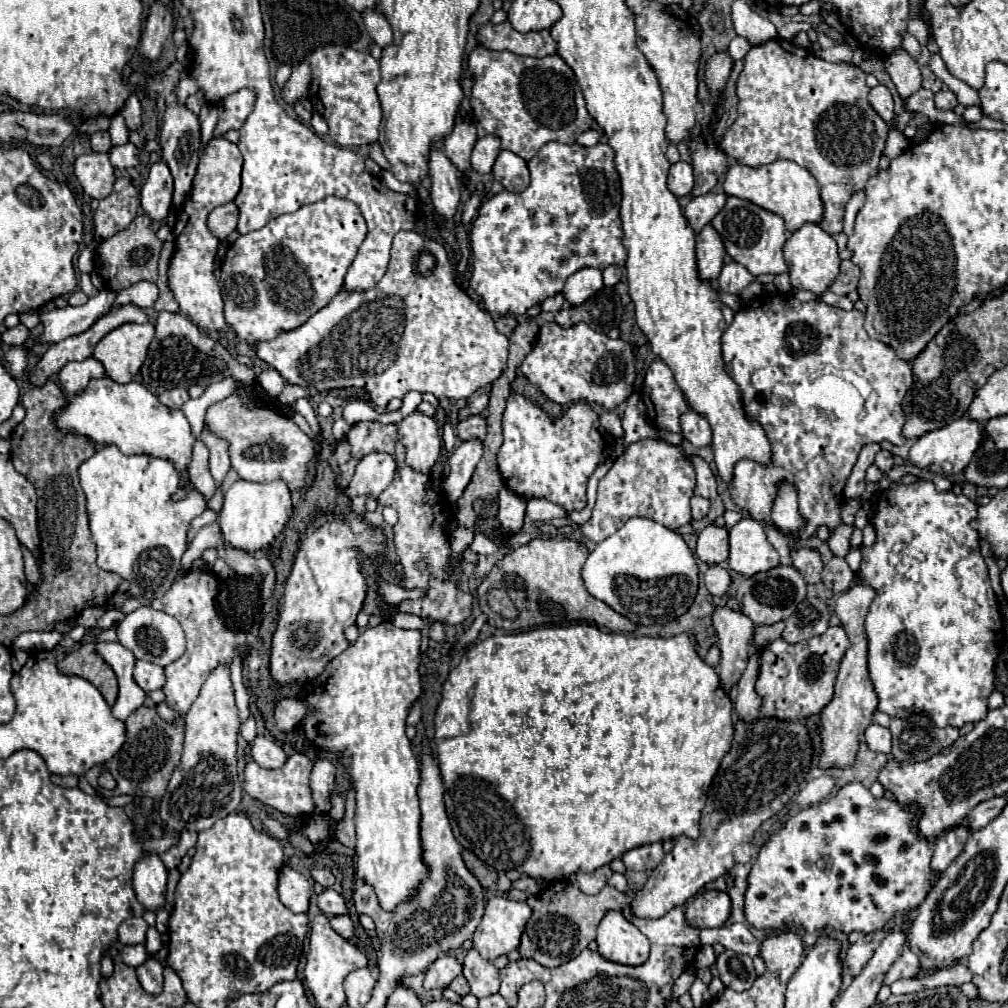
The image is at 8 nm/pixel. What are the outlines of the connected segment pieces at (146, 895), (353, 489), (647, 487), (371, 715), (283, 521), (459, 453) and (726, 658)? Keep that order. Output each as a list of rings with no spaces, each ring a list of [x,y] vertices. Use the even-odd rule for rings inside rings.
[[[144,854],[134,866],[134,892],[146,910],[158,910],[164,904],[168,870],[158,854]]]
[[[372,452],[360,460],[356,466],[356,474],[346,488],[346,494],[354,498],[356,494],[368,494],[372,498],[378,498],[384,488],[392,482],[396,472],[396,460],[392,454],[386,452]]]
[[[654,438],[630,444],[626,454],[616,458],[614,466],[598,484],[598,498],[592,508],[592,516],[588,522],[578,526],[584,538],[602,542],[634,516],[656,520],[670,530],[678,530],[680,526],[688,524],[692,520],[690,498],[694,496],[696,478],[694,468],[690,462],[686,462],[682,452],[684,450],[680,446],[658,442]]]
[[[382,622],[380,626],[376,628],[366,628],[360,636],[358,636],[358,642],[354,646],[350,646],[346,652],[342,652],[338,658],[334,658],[330,662],[330,666],[326,666],[326,670],[312,682],[308,682],[306,686],[306,700],[310,702],[312,706],[312,712],[310,712],[310,718],[304,718],[302,720],[302,730],[304,734],[322,750],[326,752],[342,752],[344,758],[344,766],[346,766],[346,772],[348,772],[348,778],[354,780],[356,784],[356,874],[362,882],[370,884],[378,896],[378,902],[380,906],[386,910],[386,912],[394,912],[398,904],[402,902],[408,902],[410,898],[416,898],[418,892],[420,892],[420,886],[422,882],[428,880],[430,876],[430,866],[424,862],[422,854],[422,842],[420,842],[420,820],[422,820],[422,814],[420,814],[420,798],[418,798],[418,786],[422,782],[422,776],[420,776],[420,764],[418,760],[414,758],[414,752],[412,752],[412,744],[406,736],[406,716],[410,714],[410,708],[414,706],[414,702],[418,700],[420,696],[420,690],[422,690],[422,682],[420,682],[420,672],[418,672],[418,666],[420,666],[420,632],[418,630],[402,630],[402,628],[396,628],[394,624],[390,622]]]
[[[236,480],[224,498],[224,508],[218,516],[218,524],[222,528],[222,536],[228,544],[242,550],[262,550],[268,548],[278,534],[282,534],[288,524],[292,512],[290,490],[282,480],[274,480],[268,484],[256,484],[246,480]]]
[[[466,440],[462,442],[450,456],[450,476],[444,480],[444,496],[450,502],[456,502],[464,488],[468,486],[472,472],[482,458],[484,442],[482,440]]]
[[[716,606],[712,614],[712,626],[718,634],[718,646],[722,652],[720,660],[720,680],[722,688],[730,690],[746,670],[748,664],[748,642],[756,634],[756,624],[738,610],[728,606]]]

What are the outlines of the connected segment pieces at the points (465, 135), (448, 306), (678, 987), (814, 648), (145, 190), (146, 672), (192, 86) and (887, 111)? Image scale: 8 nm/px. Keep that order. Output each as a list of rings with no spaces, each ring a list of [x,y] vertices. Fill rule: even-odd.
[[[458,122],[454,130],[444,138],[444,154],[460,172],[470,168],[470,152],[476,140],[476,126],[468,122]]]
[[[414,230],[398,232],[394,240],[396,248],[392,250],[388,270],[374,288],[364,292],[340,290],[326,308],[314,314],[300,328],[282,332],[270,342],[252,344],[254,354],[270,368],[278,370],[288,384],[318,392],[348,386],[366,388],[372,402],[376,404],[378,400],[380,408],[386,408],[392,398],[404,398],[410,390],[418,390],[420,394],[430,392],[438,400],[460,400],[468,398],[478,388],[492,384],[506,368],[508,338],[496,332],[492,316],[454,284],[450,260],[440,242]],[[424,252],[432,254],[436,264],[428,272],[418,272],[418,256]]]
[[[684,972],[684,974],[682,974],[676,982],[674,982],[674,988],[672,988],[672,998],[680,998],[682,994],[686,994],[686,992],[690,990],[692,982],[694,982],[694,976]]]
[[[830,626],[824,634],[798,644],[790,644],[784,638],[770,642],[760,652],[760,674],[756,680],[756,692],[762,698],[760,714],[786,722],[808,720],[820,714],[834,694],[838,666],[848,646],[850,642],[840,626]]]
[[[156,162],[150,168],[148,180],[142,186],[142,208],[144,212],[156,220],[162,222],[168,216],[170,202],[172,202],[172,174],[164,162]]]
[[[138,662],[134,668],[134,680],[144,692],[158,690],[166,684],[166,674],[162,666],[154,666],[152,662]]]
[[[186,76],[180,84],[178,84],[178,88],[176,88],[176,94],[178,94],[178,100],[180,102],[184,102],[190,94],[194,94],[198,90],[198,84],[196,84],[196,80],[194,78],[190,78],[190,76]]]
[[[878,84],[876,88],[870,90],[868,100],[870,100],[872,108],[890,124],[890,120],[894,118],[894,100],[892,100],[890,90],[884,84]]]

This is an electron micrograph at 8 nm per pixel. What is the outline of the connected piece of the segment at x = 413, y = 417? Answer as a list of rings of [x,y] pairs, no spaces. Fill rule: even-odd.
[[[414,410],[398,424],[398,438],[406,446],[408,466],[420,474],[428,474],[442,450],[436,420],[420,410]]]

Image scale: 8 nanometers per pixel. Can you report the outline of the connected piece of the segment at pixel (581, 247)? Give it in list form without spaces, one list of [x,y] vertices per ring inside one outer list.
[[[546,144],[530,162],[530,186],[524,192],[500,192],[486,198],[470,230],[474,254],[470,286],[482,296],[490,314],[518,316],[528,308],[542,304],[546,298],[562,292],[568,276],[582,268],[604,270],[626,264],[624,232],[620,222],[620,178],[614,168],[614,150],[608,144],[584,148],[578,144]]]

